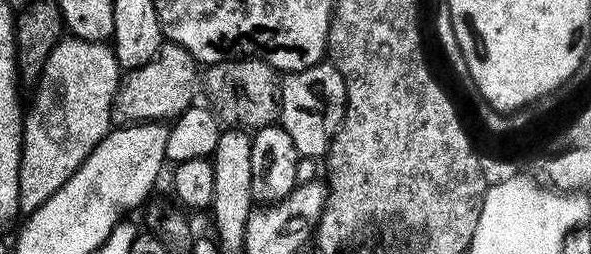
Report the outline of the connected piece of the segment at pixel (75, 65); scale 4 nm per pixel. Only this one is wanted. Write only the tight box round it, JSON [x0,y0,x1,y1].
[19,37,121,209]

